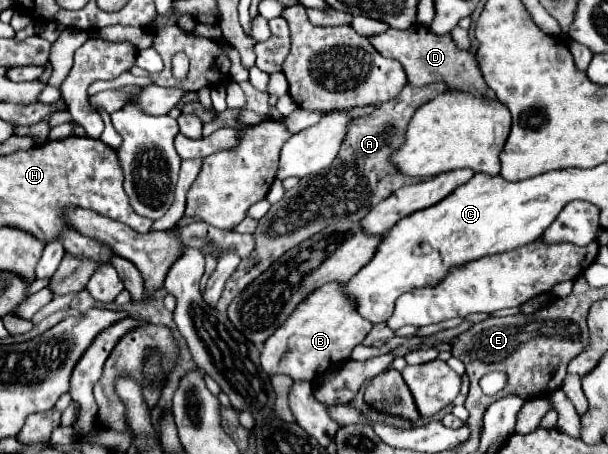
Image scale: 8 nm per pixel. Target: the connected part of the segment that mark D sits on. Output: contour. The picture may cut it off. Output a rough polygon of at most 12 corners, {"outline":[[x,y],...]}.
{"outline":[[427,26],[369,36],[411,86],[495,98],[475,56]]}

